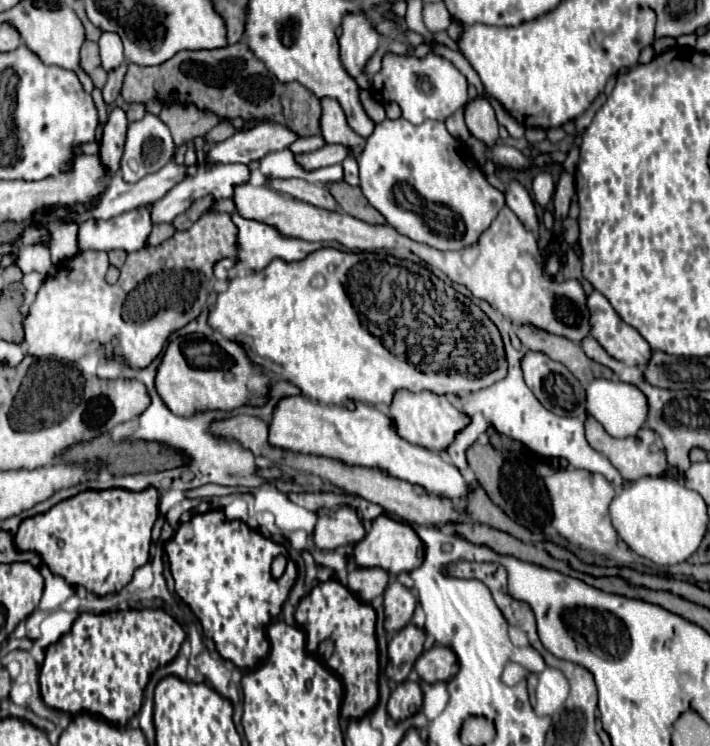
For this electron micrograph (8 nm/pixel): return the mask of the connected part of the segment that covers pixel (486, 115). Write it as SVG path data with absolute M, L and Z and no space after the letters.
M474 98L466 106L466 126L474 138L484 142L488 148L492 148L498 140L498 122L494 108L484 98Z

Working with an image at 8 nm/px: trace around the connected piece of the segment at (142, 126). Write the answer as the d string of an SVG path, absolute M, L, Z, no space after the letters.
M146 114L142 120L130 122L128 124L126 146L124 146L124 156L120 160L124 180L132 184L132 182L138 182L140 178L144 178L146 174L152 174L152 172L160 170L162 166L166 166L170 162L172 152L174 152L174 142L172 142L170 130L158 116Z

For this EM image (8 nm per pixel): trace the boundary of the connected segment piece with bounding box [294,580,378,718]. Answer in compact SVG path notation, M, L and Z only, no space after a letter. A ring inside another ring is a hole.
M326 580L314 586L296 608L296 624L306 634L306 650L314 654L324 640L334 642L334 652L326 666L344 682L344 700L340 714L344 718L364 718L378 702L378 642L376 642L376 612L370 604L360 602L346 586L336 580Z

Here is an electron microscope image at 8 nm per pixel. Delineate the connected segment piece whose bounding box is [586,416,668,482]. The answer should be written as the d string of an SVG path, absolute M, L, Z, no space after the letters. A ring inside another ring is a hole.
M592 416L586 418L586 438L588 444L600 452L602 456L606 456L616 470L622 474L624 480L628 482L636 482L642 476L660 476L668 470L668 460L664 454L664 448L658 444L658 436L650 430L650 428L642 428L636 436L628 436L628 438L612 438L602 426L600 422L596 422Z

